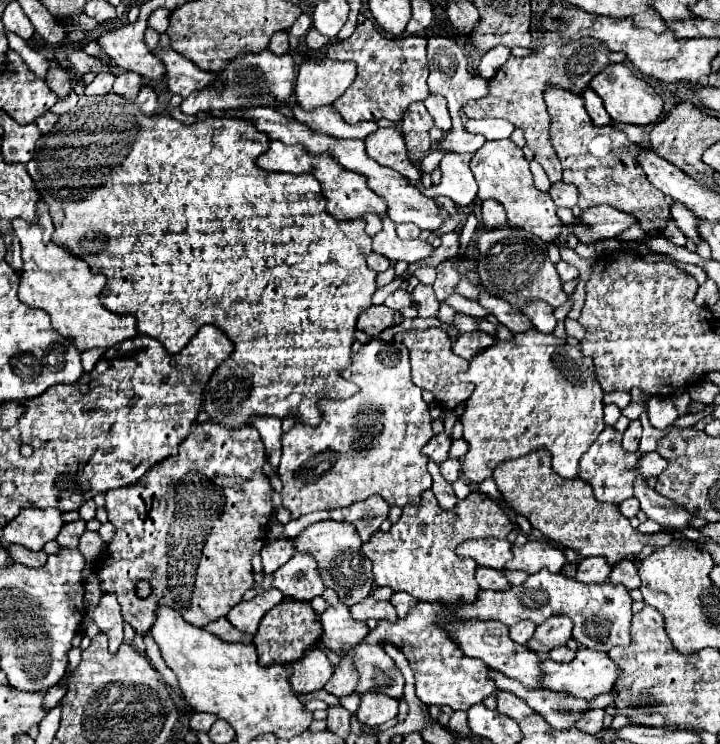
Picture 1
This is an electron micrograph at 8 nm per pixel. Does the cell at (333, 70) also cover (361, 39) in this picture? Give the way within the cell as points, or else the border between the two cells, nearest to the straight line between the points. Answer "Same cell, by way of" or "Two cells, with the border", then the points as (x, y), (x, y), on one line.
Two cells, with the border (323, 55), (332, 60), (352, 61), (357, 66), (357, 78), (354, 80), (354, 83), (332, 105)

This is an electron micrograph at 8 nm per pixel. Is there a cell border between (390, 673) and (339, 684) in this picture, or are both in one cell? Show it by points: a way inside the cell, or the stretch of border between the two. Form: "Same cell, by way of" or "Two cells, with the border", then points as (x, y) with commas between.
Two cells, with the border (342, 653), (346, 653), (351, 657), (351, 661), (354, 661), (355, 664), (355, 671), (359, 674), (359, 682), (358, 686), (355, 687), (355, 691)

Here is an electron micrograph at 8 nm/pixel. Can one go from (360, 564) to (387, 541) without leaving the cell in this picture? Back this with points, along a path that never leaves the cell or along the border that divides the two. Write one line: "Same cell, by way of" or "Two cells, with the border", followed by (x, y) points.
Two cells, with the border (363, 543), (362, 552), (373, 562), (373, 581)

